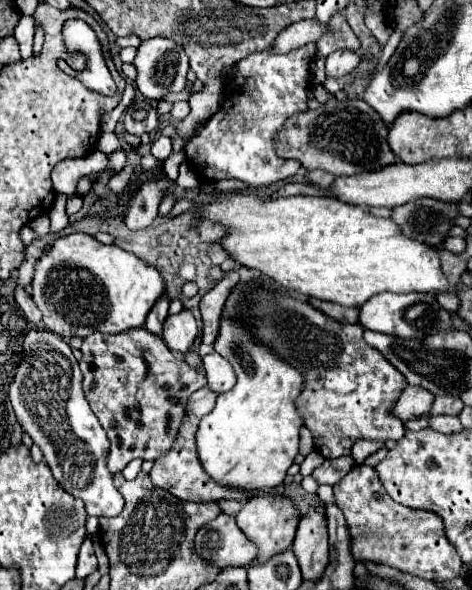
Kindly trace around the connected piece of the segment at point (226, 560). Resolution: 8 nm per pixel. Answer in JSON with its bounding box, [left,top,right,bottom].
[194,513,258,569]

